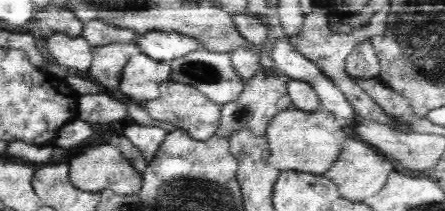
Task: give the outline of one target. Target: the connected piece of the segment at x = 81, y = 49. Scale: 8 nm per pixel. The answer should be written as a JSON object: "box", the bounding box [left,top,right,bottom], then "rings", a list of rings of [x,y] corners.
{"box":[46,33,93,73],"rings":[[[55,33],[48,37],[46,42],[47,50],[58,64],[74,67],[84,73],[90,68],[93,58],[92,46],[82,36]]]}

